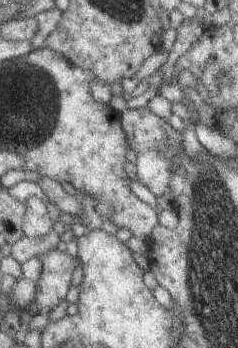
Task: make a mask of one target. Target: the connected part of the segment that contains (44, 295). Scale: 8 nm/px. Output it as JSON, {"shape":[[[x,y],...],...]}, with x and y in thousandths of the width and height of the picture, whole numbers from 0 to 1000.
{"shape":[[[248,716],[206,718],[172,741],[176,784],[147,810],[160,825],[130,865],[151,879],[130,888],[101,885],[134,914],[151,902],[206,902],[273,859],[311,776],[332,761],[324,739],[252,724]]]}

